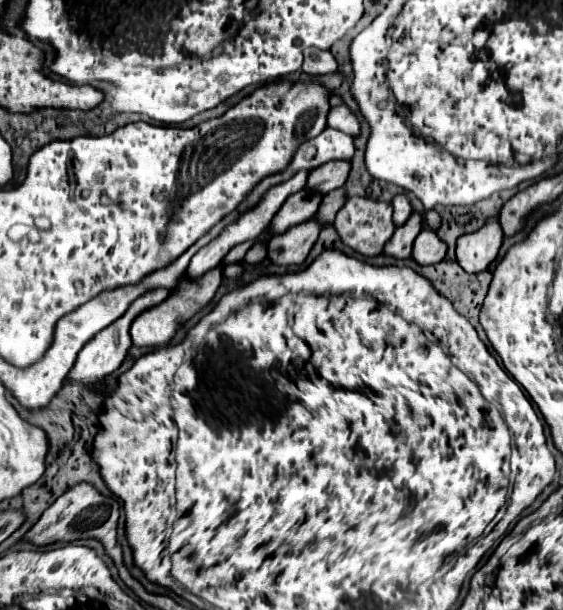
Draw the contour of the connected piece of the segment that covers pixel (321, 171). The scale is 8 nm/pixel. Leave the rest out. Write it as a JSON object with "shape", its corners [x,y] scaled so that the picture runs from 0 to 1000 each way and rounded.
{"shape":[[[600,262],[600,266],[575,269],[561,279],[551,279],[544,308],[568,318],[568,321],[579,321],[583,315],[611,305],[611,298],[618,292],[618,282],[622,282],[622,266]]]}

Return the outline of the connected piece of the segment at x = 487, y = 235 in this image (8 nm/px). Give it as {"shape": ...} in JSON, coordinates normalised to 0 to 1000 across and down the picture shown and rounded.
{"shape":[[[874,357],[860,374],[853,374],[842,384],[824,384],[813,390],[810,420],[813,433],[831,449],[853,449],[860,446],[870,430],[881,426],[885,410],[892,403],[892,374],[881,357]]]}

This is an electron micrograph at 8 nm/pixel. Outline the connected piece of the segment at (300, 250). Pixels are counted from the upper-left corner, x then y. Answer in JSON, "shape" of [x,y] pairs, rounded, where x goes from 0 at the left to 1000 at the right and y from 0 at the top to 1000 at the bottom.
{"shape":[[[547,361],[533,370],[515,374],[512,380],[497,384],[494,390],[487,387],[472,400],[480,430],[487,430],[494,436],[533,436],[544,426],[551,407],[558,403],[568,374],[572,374],[568,367],[561,367],[558,361]]]}

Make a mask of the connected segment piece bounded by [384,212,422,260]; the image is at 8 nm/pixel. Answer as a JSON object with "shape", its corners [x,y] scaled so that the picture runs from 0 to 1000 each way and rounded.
{"shape":[[[735,348],[735,351],[721,361],[721,367],[707,370],[703,380],[696,384],[696,390],[686,397],[682,416],[686,416],[686,420],[696,420],[696,423],[707,423],[707,426],[728,423],[732,397],[735,397],[735,390],[742,387],[746,377],[750,377],[750,354]]]}

